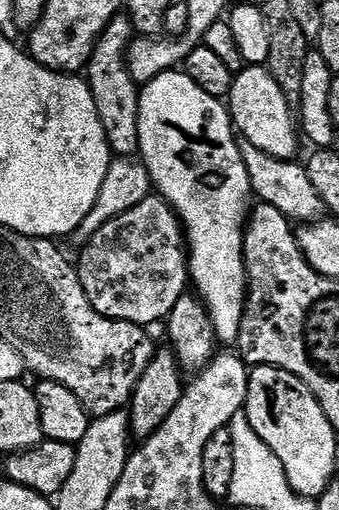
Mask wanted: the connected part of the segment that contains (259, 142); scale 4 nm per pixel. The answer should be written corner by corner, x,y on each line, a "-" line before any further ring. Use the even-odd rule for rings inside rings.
246,66
236,73
227,97
227,107
234,129
249,148
276,160
292,161
296,157
293,155
297,152
299,132
295,127
295,112
279,90
279,82
275,82
268,67

